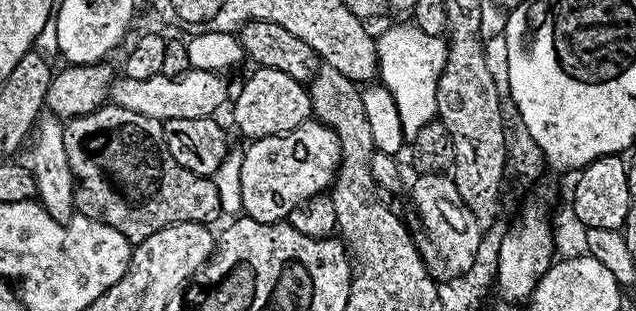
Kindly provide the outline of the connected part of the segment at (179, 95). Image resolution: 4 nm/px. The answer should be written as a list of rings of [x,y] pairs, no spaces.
[[[191,68],[178,78],[171,78],[161,73],[150,76],[150,80],[130,80],[120,76],[112,83],[110,102],[113,106],[130,108],[130,112],[157,118],[161,124],[175,118],[182,120],[210,118],[217,113],[215,110],[224,101],[227,103],[230,98],[230,90],[228,94],[228,86],[220,78],[223,77],[217,71]]]

